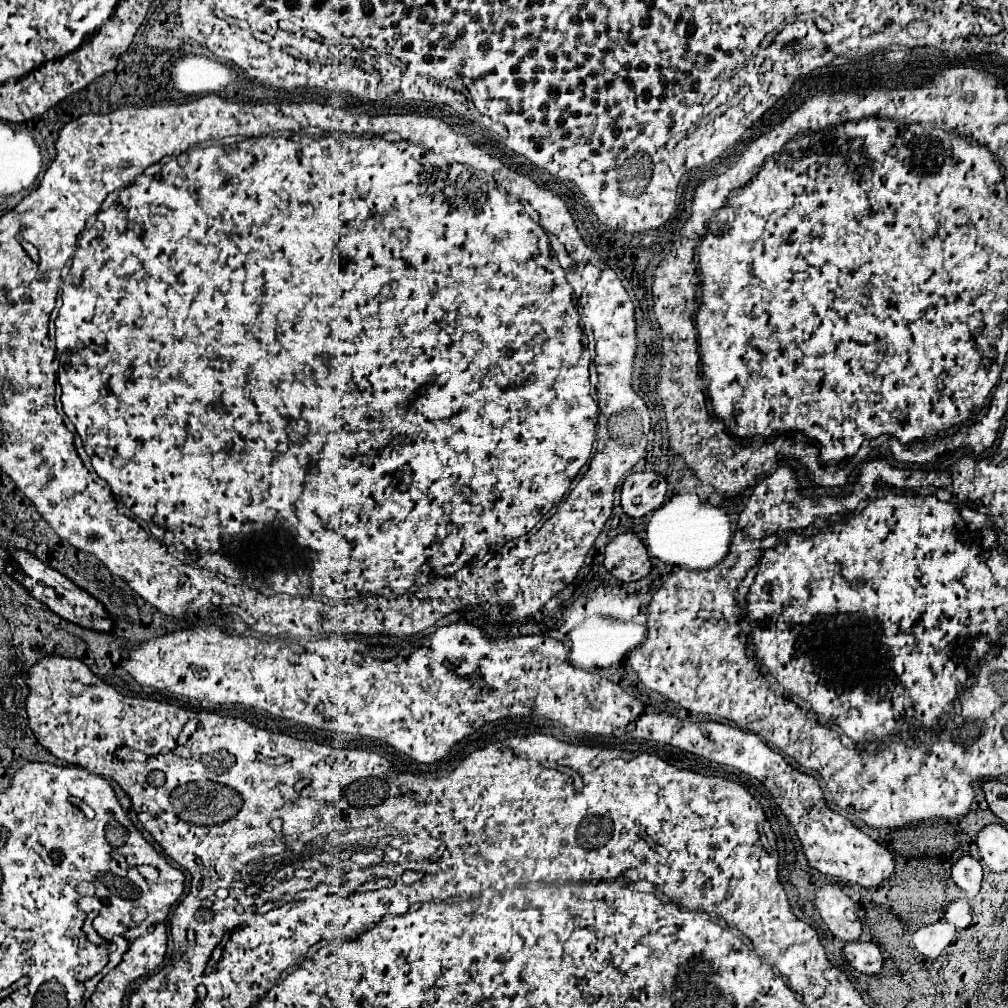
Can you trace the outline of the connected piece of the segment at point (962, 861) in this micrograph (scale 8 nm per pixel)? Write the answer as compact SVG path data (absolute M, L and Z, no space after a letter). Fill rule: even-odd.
M964 855L960 857L954 867L952 867L952 877L954 877L954 883L968 895L972 893L978 893L980 891L980 885L982 885L982 865L980 861L976 861L974 857L970 855Z

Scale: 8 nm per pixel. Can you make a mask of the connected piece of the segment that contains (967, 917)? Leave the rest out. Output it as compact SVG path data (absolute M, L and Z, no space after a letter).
M956 899L948 905L944 917L954 925L954 927L968 927L968 923L972 921L972 913L970 913L970 905L964 899Z

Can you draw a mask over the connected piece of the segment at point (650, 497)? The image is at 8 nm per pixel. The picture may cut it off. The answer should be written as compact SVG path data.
M640 471L626 477L622 483L622 509L630 517L644 517L650 511L656 511L666 497L666 477Z

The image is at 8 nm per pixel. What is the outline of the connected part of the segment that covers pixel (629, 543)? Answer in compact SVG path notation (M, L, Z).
M620 533L606 545L604 567L620 581L638 581L652 569L646 545L636 533Z

